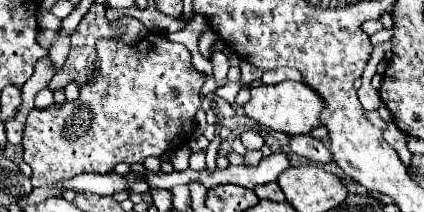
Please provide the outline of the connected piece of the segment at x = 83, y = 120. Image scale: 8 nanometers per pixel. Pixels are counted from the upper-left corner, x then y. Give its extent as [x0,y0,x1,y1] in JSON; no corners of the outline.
[22,34,204,186]

